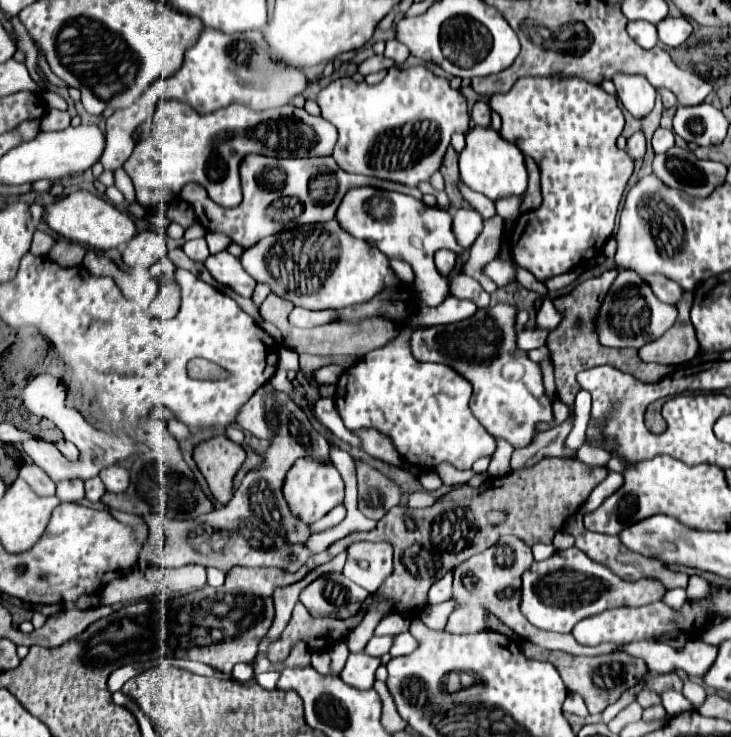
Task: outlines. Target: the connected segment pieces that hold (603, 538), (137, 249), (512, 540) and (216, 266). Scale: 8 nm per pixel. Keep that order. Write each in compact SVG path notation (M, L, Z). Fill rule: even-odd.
M575 514L571 516L571 520L565 524L565 530L575 538L575 546L581 548L591 560L599 562L599 564L605 564L609 570L613 570L617 576L625 578L625 580L639 580L643 576L655 576L659 578L667 590L671 588L687 588L687 574L685 572L677 572L677 570L669 570L669 566L661 560L655 560L655 558L649 558L649 556L643 556L643 554L637 554L637 552L631 552L629 548L625 548L619 540L619 536L607 536L607 534L595 534L595 532L589 532L587 528L583 528L583 520L581 520L581 514Z
M147 230L147 232L141 232L129 240L127 248L123 250L123 262L129 268L133 268L133 266L149 268L153 262L157 262L165 254L167 254L165 236Z
M501 536L495 546L471 556L469 560L465 560L463 564L459 564L455 568L455 580L453 580L453 598L459 602L459 608L449 616L447 620L447 630L449 632L455 632L455 634L467 634L467 632L477 632L477 614L483 618L483 610L489 610L493 612L497 618L501 618L507 626L511 626L513 632L517 632L519 636L523 636L525 640L531 640L547 650L563 650L563 652L569 652L569 654L579 654L579 656L595 656L595 654L605 654L605 648L603 652L597 652L597 648L591 648L591 646L581 646L577 644L577 640L573 638L573 634L555 634L555 632L547 632L547 630L539 630L527 622L527 618L521 614L519 610L519 602L521 602L521 574L533 564L533 554L531 554L531 548L517 536Z
M223 250L219 254L211 254L205 260L205 266L219 284L225 284L225 286L233 288L237 294L241 294L245 298L253 296L253 290L255 290L257 282L251 280L251 276L243 270L239 258L235 258L227 250Z

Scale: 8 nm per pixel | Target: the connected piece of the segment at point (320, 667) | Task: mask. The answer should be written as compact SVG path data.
M313 652L311 654L311 666L317 668L319 674L331 674L329 662L331 662L331 658L329 658L327 652Z

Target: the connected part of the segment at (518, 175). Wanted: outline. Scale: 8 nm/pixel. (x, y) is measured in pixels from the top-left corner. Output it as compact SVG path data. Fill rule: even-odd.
M475 126L467 134L467 144L459 154L461 180L475 192L483 192L489 200L499 200L505 196L521 196L527 190L527 170L525 158L515 144L501 138L493 128Z

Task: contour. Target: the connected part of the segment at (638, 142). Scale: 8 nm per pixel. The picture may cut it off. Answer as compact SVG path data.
M635 132L631 138L627 138L627 152L633 160L641 160L645 154L645 136L643 132Z

